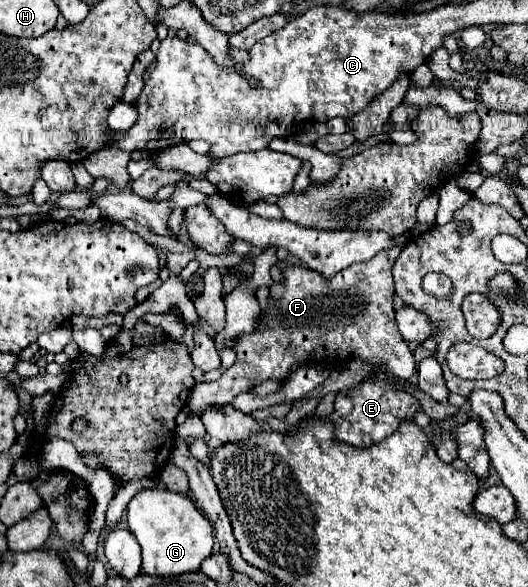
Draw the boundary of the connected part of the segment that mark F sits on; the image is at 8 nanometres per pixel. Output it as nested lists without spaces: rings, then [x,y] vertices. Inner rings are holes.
[[[401,249],[385,251],[385,255],[377,255],[369,263],[357,263],[325,279],[317,271],[309,271],[307,267],[287,267],[283,271],[283,279],[271,285],[271,303],[259,317],[259,325],[253,333],[243,333],[239,337],[231,337],[233,351],[237,353],[237,361],[229,367],[217,381],[211,383],[211,403],[229,403],[239,393],[253,389],[255,385],[273,379],[285,381],[293,373],[293,365],[297,363],[319,363],[323,361],[329,367],[341,367],[353,359],[361,359],[373,365],[373,369],[385,369],[395,379],[409,381],[415,373],[415,357],[407,347],[407,341],[401,339],[401,333],[395,323],[395,287],[393,287],[393,263]]]

